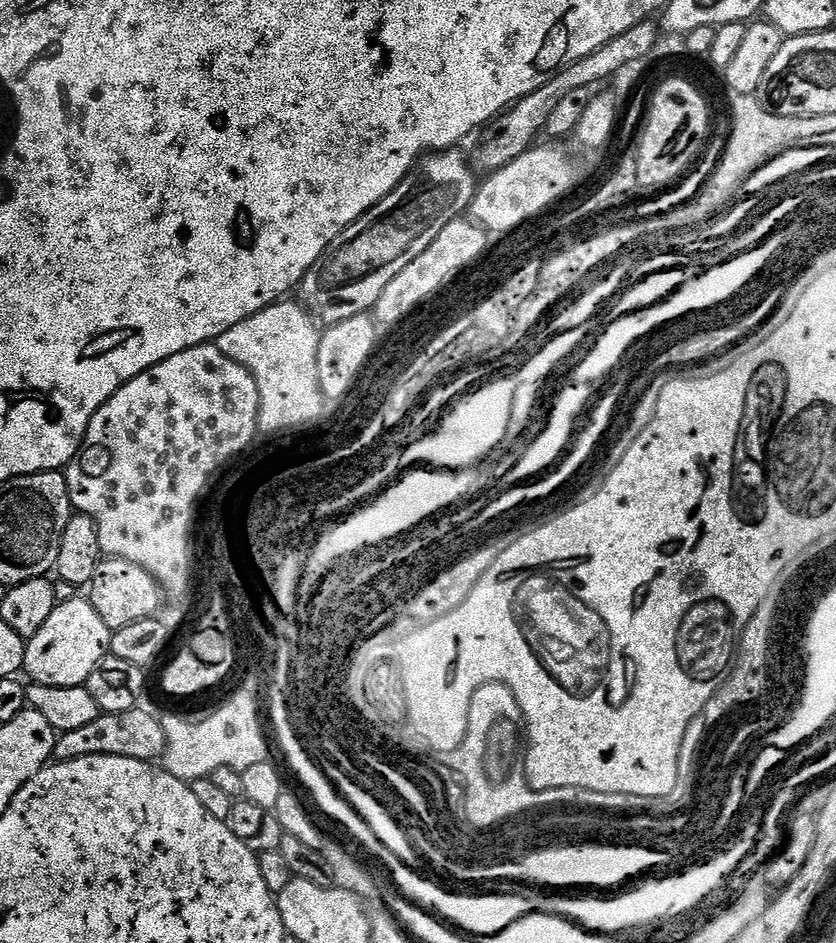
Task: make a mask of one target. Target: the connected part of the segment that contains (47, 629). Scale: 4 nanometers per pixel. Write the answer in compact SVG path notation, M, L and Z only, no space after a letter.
M87 599L57 603L54 614L46 618L46 623L38 634L27 641L24 649L23 671L28 672L28 680L42 686L84 686L94 666L109 655L112 646L113 629L98 618L98 610Z

